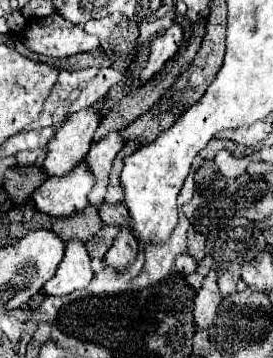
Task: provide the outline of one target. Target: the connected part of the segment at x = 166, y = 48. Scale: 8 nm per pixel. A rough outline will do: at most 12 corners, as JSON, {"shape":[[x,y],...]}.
{"shape":[[174,21],[150,41],[150,57],[140,73],[146,85],[174,57],[184,27]]}

